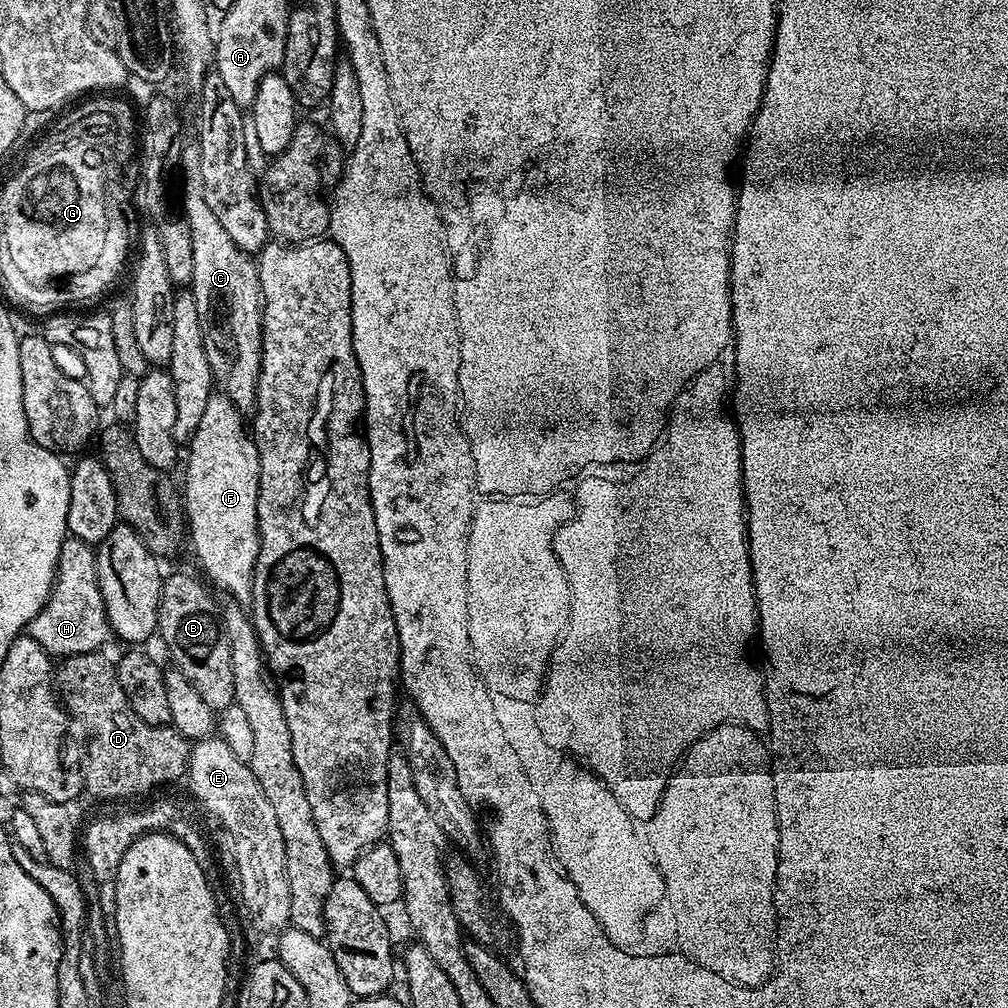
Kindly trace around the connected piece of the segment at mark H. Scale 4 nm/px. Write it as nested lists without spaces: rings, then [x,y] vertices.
[[[71,534],[62,542],[52,592],[40,613],[28,623],[26,635],[34,638],[34,642],[53,658],[99,652],[108,639],[113,639],[106,606],[102,602],[102,590],[98,586],[96,548],[93,545]]]

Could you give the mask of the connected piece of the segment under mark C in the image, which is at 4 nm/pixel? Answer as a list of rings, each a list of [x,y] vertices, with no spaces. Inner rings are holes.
[[[185,143],[180,149],[180,170],[182,173],[182,203],[184,217],[190,222],[190,238],[194,238],[194,274],[190,291],[200,315],[200,325],[204,331],[206,358],[210,358],[210,370],[215,387],[234,402],[241,410],[256,407],[256,383],[260,377],[262,362],[262,342],[264,341],[264,295],[260,289],[260,269],[257,261],[249,253],[238,250],[226,234],[226,229],[218,222],[206,203],[202,190],[202,162],[199,143]]]

